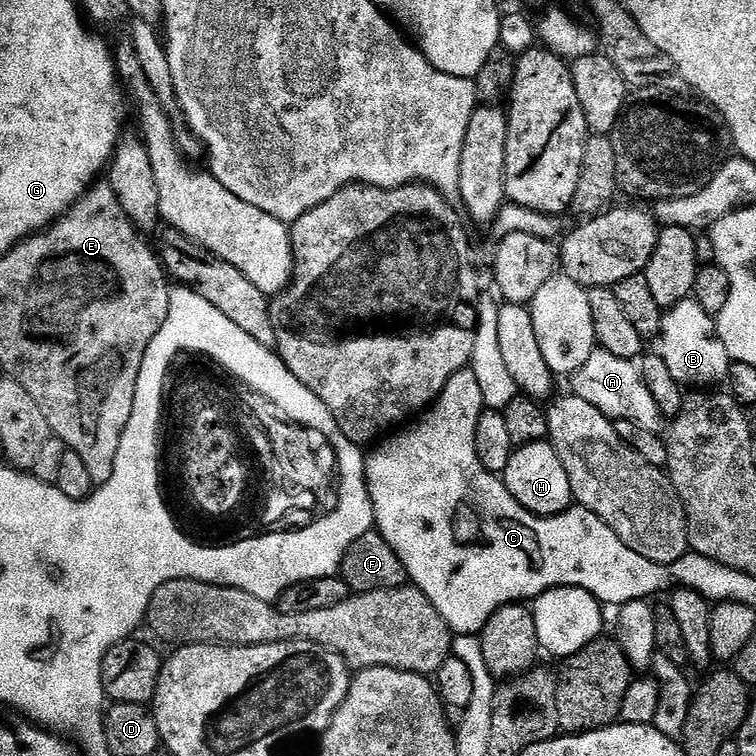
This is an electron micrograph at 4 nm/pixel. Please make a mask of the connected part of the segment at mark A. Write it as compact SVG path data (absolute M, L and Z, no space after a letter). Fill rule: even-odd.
M597 347L590 354L590 358L586 358L582 369L583 376L584 400L590 402L590 406L597 408L609 420L613 422L629 420L642 426L642 430L655 433L659 433L665 427L666 418L658 410L658 402L654 402L650 390L646 390L646 382L642 378L639 367L633 361L626 358L614 358L614 354L610 354L605 348Z

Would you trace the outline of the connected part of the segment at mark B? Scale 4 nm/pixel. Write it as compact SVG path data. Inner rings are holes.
M694 299L678 302L674 307L664 312L664 321L659 335L659 355L663 356L670 374L680 385L689 386L716 386L728 378L728 351L722 346L720 336L716 333L715 319L698 306Z

